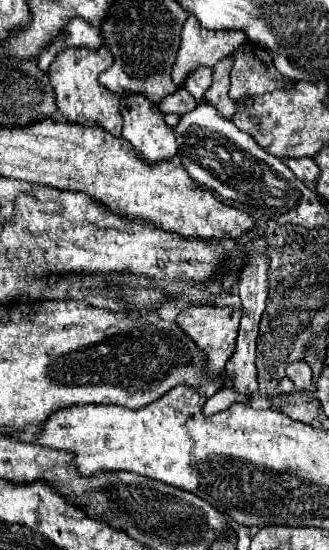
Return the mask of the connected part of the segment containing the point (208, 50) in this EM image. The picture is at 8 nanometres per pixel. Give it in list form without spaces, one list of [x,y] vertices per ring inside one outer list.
[[[189,16],[181,32],[181,48],[173,68],[173,80],[181,86],[183,76],[199,66],[213,66],[247,42],[243,30],[207,30]]]

